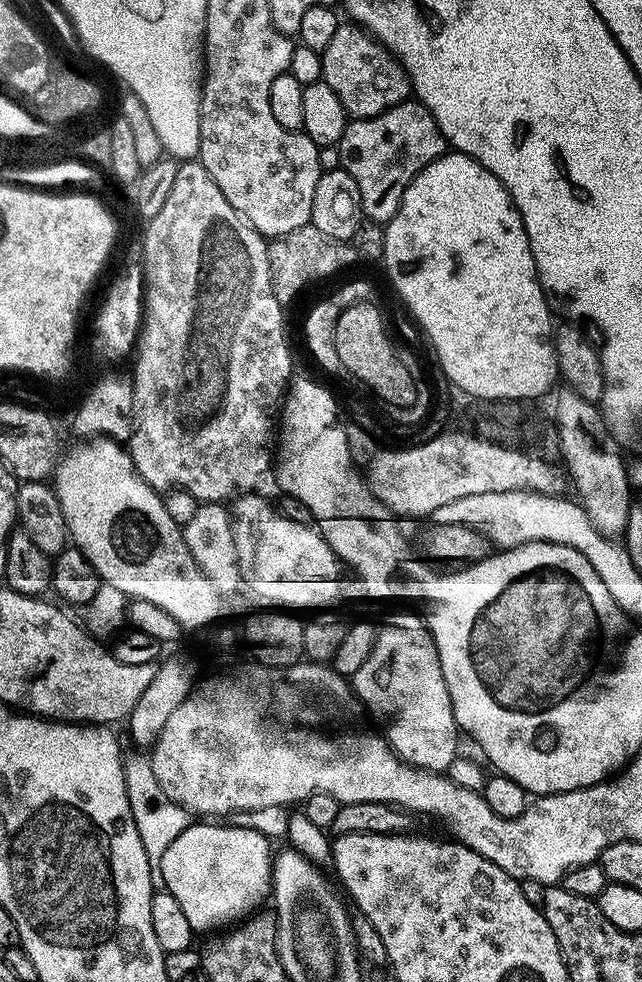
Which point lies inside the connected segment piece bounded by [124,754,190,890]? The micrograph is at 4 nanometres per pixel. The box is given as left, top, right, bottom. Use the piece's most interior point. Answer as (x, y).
(159, 819)

